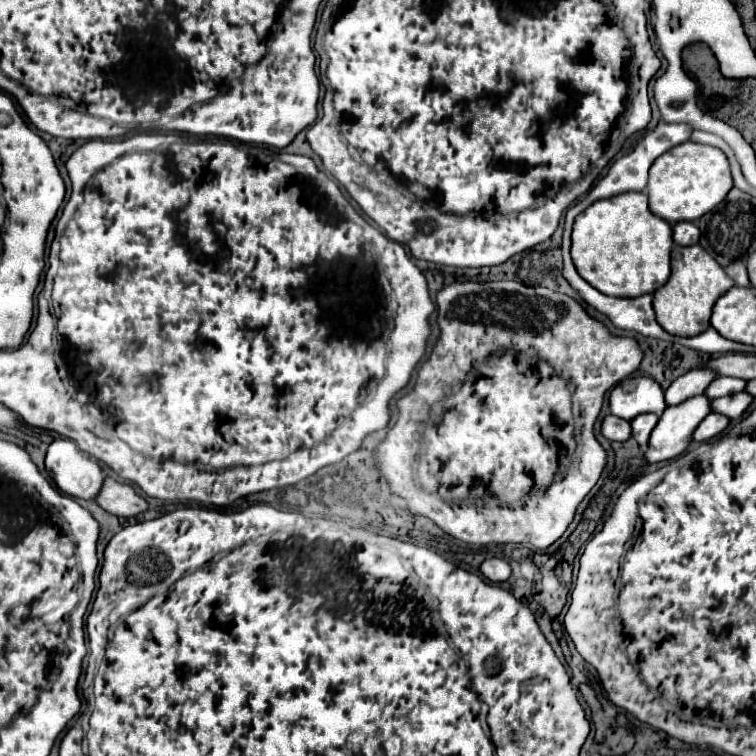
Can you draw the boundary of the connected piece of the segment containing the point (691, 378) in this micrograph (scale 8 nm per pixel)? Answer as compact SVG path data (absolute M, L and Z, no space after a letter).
M692 369L688 371L686 375L678 377L666 391L664 391L664 401L668 407L672 405L680 405L682 401L690 399L690 397L696 397L696 395L702 395L706 385L716 379L716 375L712 371L706 371L706 369Z

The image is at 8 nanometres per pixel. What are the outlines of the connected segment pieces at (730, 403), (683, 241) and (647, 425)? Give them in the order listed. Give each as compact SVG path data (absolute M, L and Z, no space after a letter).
M740 391L740 393L728 395L728 397L712 399L710 409L712 409L712 413L720 413L728 419L738 419L738 417L742 417L742 413L748 409L750 403L752 403L752 397L746 391Z
M680 221L680 223L676 223L674 227L672 227L672 231L674 231L674 243L676 245L694 245L694 243L698 243L698 235L700 235L700 231L698 231L698 227L694 227L690 221Z
M642 413L642 415L638 415L638 417L634 417L630 421L632 437L638 441L638 445L640 445L642 451L646 449L648 439L650 439L650 433L656 427L656 423L658 423L658 415L654 415L654 413Z

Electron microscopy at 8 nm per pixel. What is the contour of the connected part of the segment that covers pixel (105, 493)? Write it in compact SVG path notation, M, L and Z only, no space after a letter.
M112 477L104 479L102 489L98 491L94 501L102 509L106 509L108 513L118 515L118 517L134 517L148 509L148 503L140 495L136 495L136 491L130 485L120 483Z

